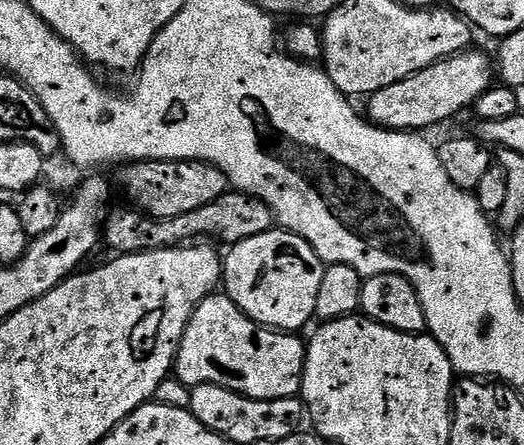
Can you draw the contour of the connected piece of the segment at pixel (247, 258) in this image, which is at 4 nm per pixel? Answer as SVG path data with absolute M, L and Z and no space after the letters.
M273 228L258 236L250 236L250 240L242 240L227 253L222 258L222 286L247 318L253 318L269 330L285 332L300 332L308 321L316 318L318 288L322 284L326 264L316 255L314 248L310 248L310 244L302 240L302 236L283 228Z

